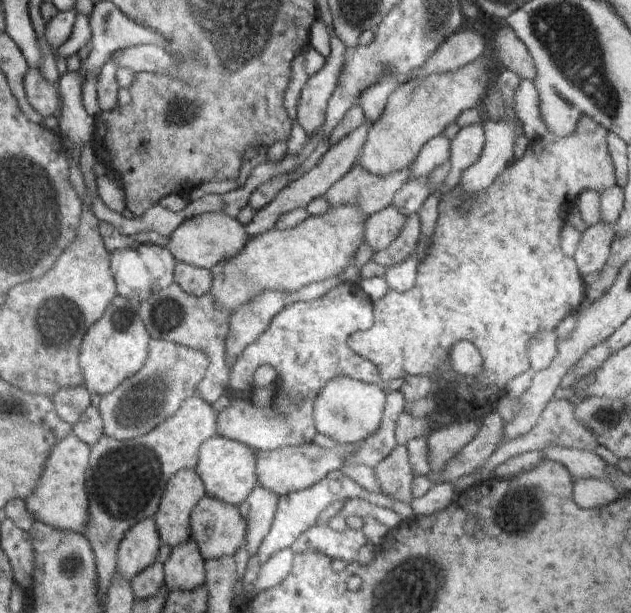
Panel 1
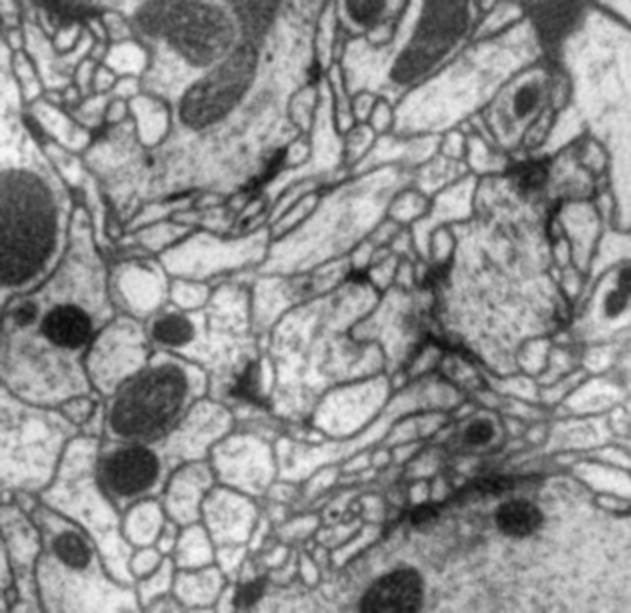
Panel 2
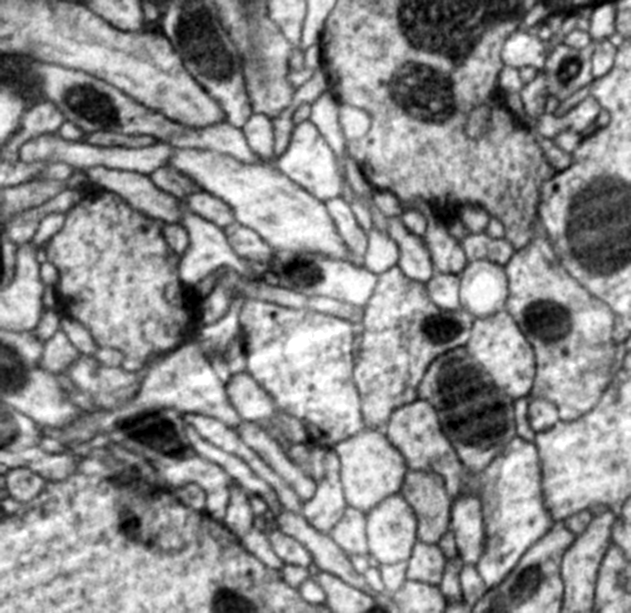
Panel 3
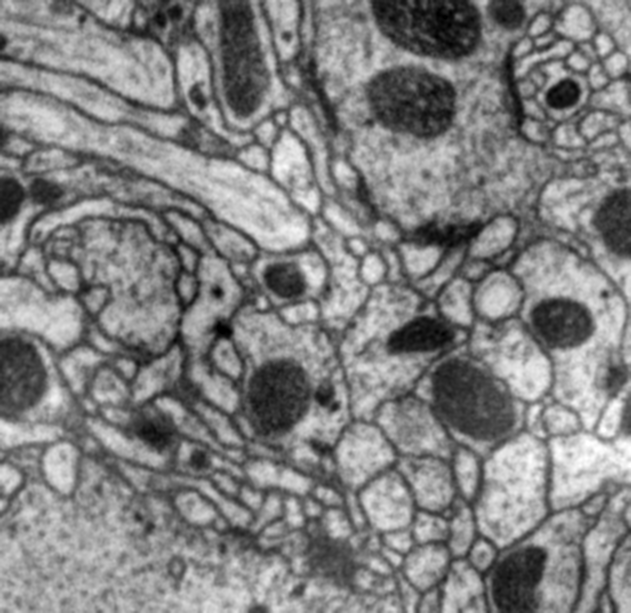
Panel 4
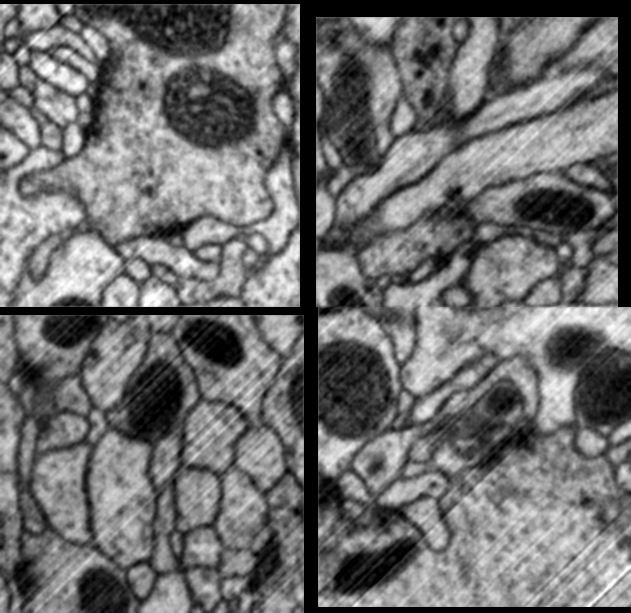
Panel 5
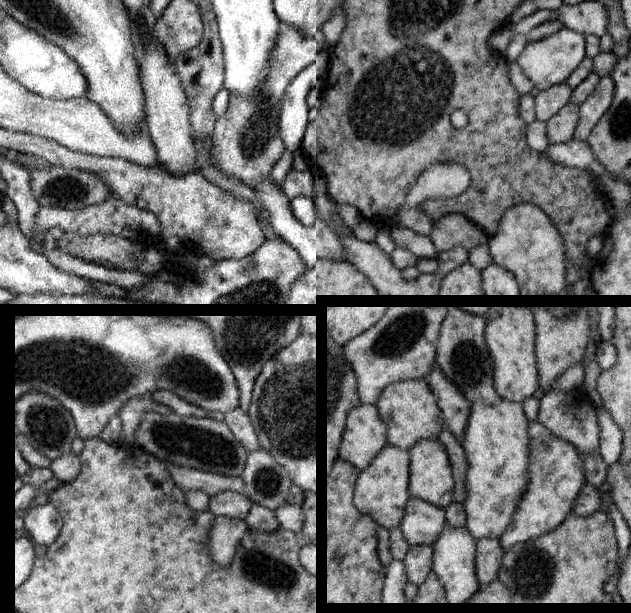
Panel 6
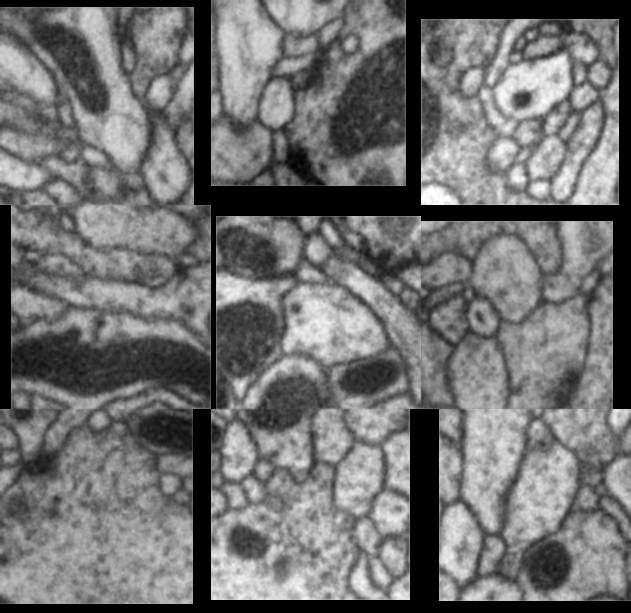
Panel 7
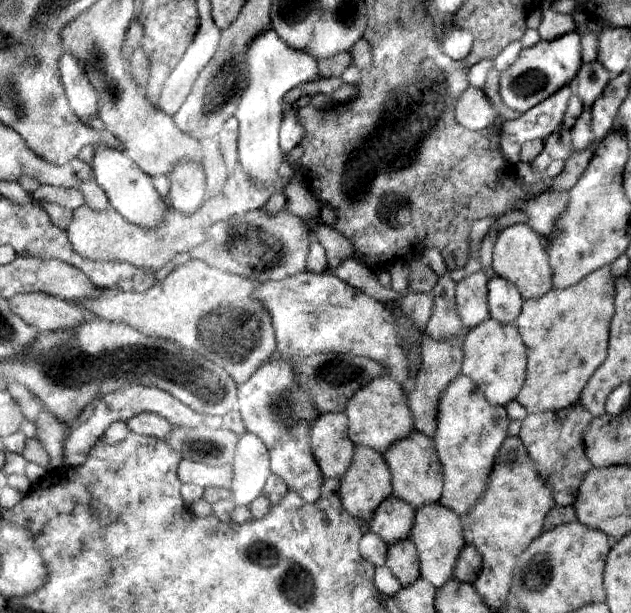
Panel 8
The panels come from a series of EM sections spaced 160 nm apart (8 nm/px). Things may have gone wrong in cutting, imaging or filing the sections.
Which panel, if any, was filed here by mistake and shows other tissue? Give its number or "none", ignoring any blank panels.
none

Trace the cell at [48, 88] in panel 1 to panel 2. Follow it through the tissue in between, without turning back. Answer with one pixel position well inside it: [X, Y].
[47, 119]

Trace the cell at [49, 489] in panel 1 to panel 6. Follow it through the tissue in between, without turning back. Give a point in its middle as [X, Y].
[496, 442]

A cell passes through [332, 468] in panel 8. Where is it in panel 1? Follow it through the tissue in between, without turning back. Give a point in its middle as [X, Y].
[227, 468]

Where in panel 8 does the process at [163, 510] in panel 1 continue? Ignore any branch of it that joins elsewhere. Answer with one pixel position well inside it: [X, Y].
[418, 478]

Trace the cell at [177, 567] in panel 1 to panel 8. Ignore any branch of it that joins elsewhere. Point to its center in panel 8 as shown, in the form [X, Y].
[393, 521]

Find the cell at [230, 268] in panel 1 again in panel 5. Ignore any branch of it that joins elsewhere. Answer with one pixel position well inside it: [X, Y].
[585, 132]

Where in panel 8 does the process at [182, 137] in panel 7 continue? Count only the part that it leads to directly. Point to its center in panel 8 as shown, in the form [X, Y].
[212, 162]

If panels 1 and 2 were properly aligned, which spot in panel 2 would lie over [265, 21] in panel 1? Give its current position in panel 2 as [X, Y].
[279, 12]

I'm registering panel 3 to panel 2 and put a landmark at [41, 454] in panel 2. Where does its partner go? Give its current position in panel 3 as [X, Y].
[575, 465]

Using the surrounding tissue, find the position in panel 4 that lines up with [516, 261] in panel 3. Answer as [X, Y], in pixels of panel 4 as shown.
[531, 257]

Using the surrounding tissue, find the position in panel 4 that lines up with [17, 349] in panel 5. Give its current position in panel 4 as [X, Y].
[615, 349]

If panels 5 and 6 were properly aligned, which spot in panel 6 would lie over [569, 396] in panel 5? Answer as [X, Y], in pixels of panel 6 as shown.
[78, 412]

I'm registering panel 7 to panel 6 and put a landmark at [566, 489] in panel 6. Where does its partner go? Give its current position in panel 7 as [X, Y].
[573, 487]

